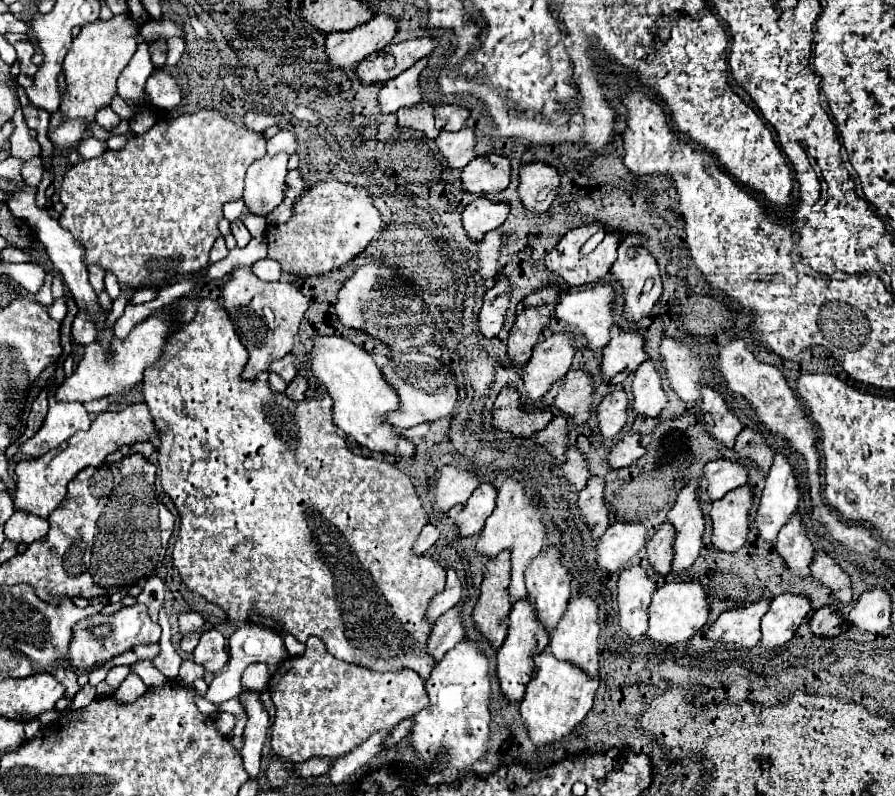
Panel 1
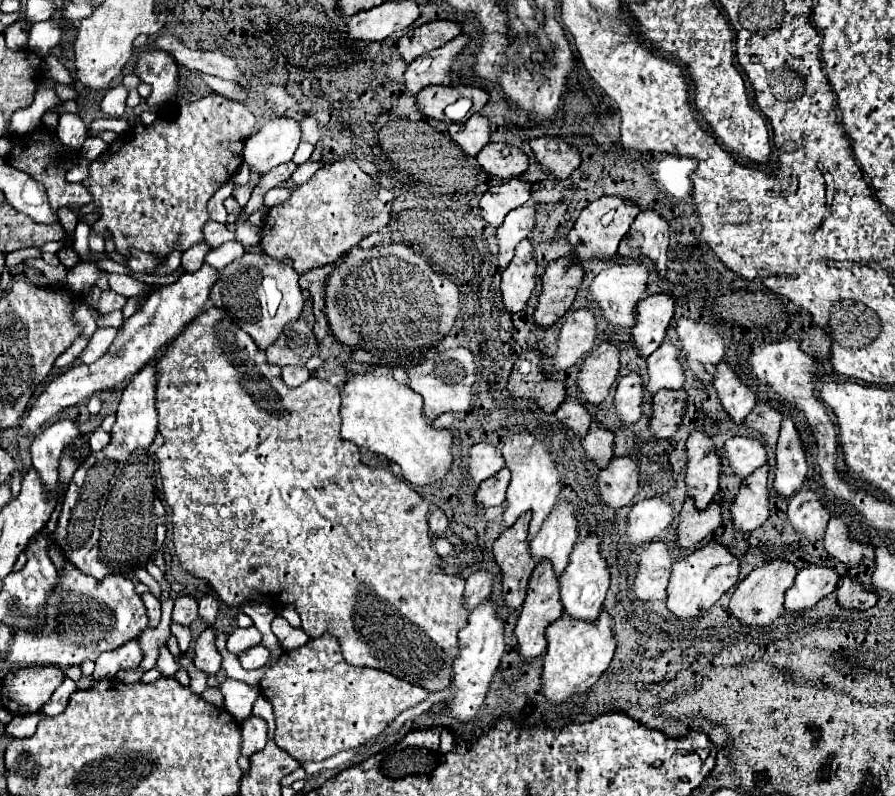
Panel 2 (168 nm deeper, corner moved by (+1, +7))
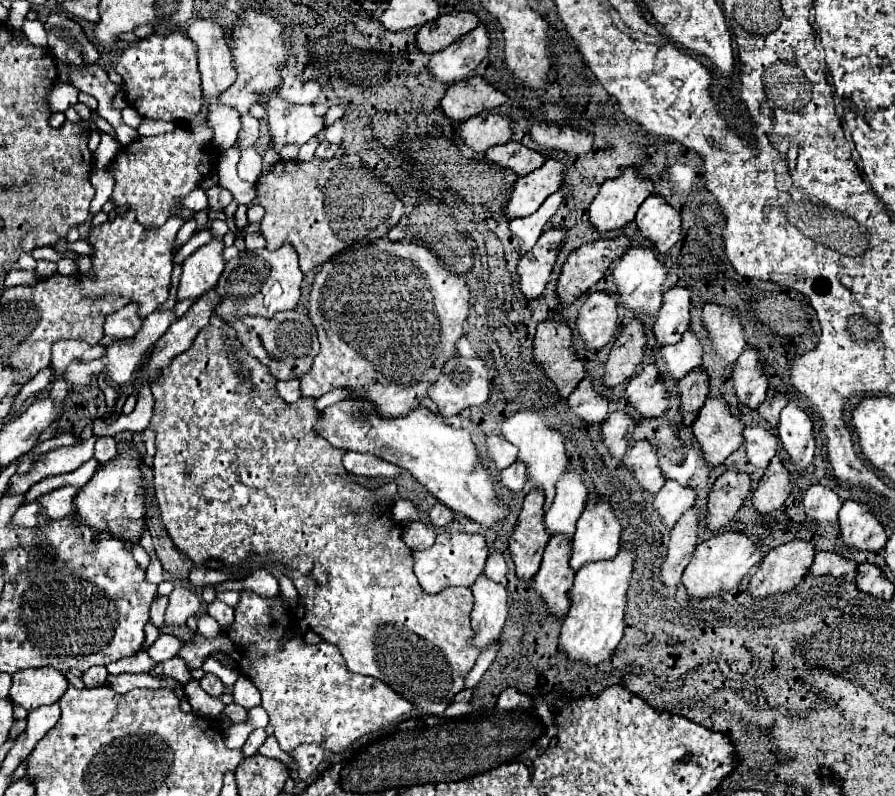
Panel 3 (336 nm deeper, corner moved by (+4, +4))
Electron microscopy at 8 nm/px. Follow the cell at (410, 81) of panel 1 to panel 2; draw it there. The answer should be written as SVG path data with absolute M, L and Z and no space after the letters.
M459 35L451 39L447 45L411 61L405 71L405 95L415 95L419 89L429 85L449 85L449 69L453 65L453 57L465 47L465 43L467 37Z

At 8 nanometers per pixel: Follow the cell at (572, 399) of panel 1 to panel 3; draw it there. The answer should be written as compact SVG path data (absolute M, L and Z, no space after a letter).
M640 318L630 320L630 324L618 334L614 342L614 348L606 362L604 384L618 386L624 380L632 378L644 360L646 344L648 344L648 338L644 332L644 322Z

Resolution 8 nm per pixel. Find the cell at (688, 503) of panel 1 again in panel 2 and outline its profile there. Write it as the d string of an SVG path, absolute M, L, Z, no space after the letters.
M693 431L687 439L687 469L685 469L685 487L687 497L695 501L697 511L703 511L719 491L719 457L715 445L707 435Z

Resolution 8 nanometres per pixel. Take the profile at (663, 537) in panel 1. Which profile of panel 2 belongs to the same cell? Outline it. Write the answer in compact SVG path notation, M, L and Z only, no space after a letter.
M721 493L713 499L713 503L705 511L697 511L691 503L691 499L685 501L685 505L679 511L679 525L677 525L677 547L689 549L697 545L705 535L713 533L721 525L721 509L717 505Z

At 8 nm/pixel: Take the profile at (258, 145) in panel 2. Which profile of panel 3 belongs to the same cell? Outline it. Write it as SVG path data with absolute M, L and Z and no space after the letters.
M268 98L270 142L276 152L286 144L302 146L324 128L324 116L316 114L314 104L290 104L282 98Z

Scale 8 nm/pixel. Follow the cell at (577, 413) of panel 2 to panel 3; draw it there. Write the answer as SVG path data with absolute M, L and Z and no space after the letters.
M586 376L570 394L570 410L588 422L602 422L608 416L608 396L594 390L594 378Z

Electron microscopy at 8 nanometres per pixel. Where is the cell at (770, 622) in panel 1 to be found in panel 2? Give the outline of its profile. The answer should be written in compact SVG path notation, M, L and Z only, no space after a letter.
M809 565L803 567L797 577L793 587L785 593L785 613L787 615L799 615L805 609L813 607L821 597L829 595L835 591L835 585L839 581L839 575L821 565Z

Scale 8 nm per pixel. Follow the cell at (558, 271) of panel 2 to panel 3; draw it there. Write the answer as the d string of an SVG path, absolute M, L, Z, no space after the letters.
M620 234L616 238L588 242L574 250L562 266L562 274L558 280L560 302L572 304L592 284L602 280L610 264L614 260L620 260L628 252L630 242L632 240L626 234Z

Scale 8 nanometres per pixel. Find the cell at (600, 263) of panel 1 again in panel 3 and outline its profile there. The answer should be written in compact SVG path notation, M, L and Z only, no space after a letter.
M628 166L620 176L606 180L600 186L600 192L596 194L594 202L590 204L590 222L598 232L610 232L626 226L634 220L640 204L654 192L654 182L650 178L642 178L638 174L638 166Z

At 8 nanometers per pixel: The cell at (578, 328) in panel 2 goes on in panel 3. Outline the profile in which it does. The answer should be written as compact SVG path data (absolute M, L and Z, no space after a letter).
M606 292L590 294L578 312L576 330L592 352L604 348L618 332L618 302Z

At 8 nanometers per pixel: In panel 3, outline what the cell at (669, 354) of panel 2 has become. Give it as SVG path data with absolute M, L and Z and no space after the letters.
M686 332L684 338L678 344L664 346L660 350L660 356L666 362L668 376L680 380L688 372L692 372L696 366L700 366L704 350L702 350L702 344L700 344L698 336L694 332Z

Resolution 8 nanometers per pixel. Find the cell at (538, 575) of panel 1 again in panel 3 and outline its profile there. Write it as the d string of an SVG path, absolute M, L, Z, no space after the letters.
M566 470L556 484L554 502L546 512L546 530L550 534L562 532L572 538L576 530L576 520L586 506L586 498L588 490L582 476L576 470Z

